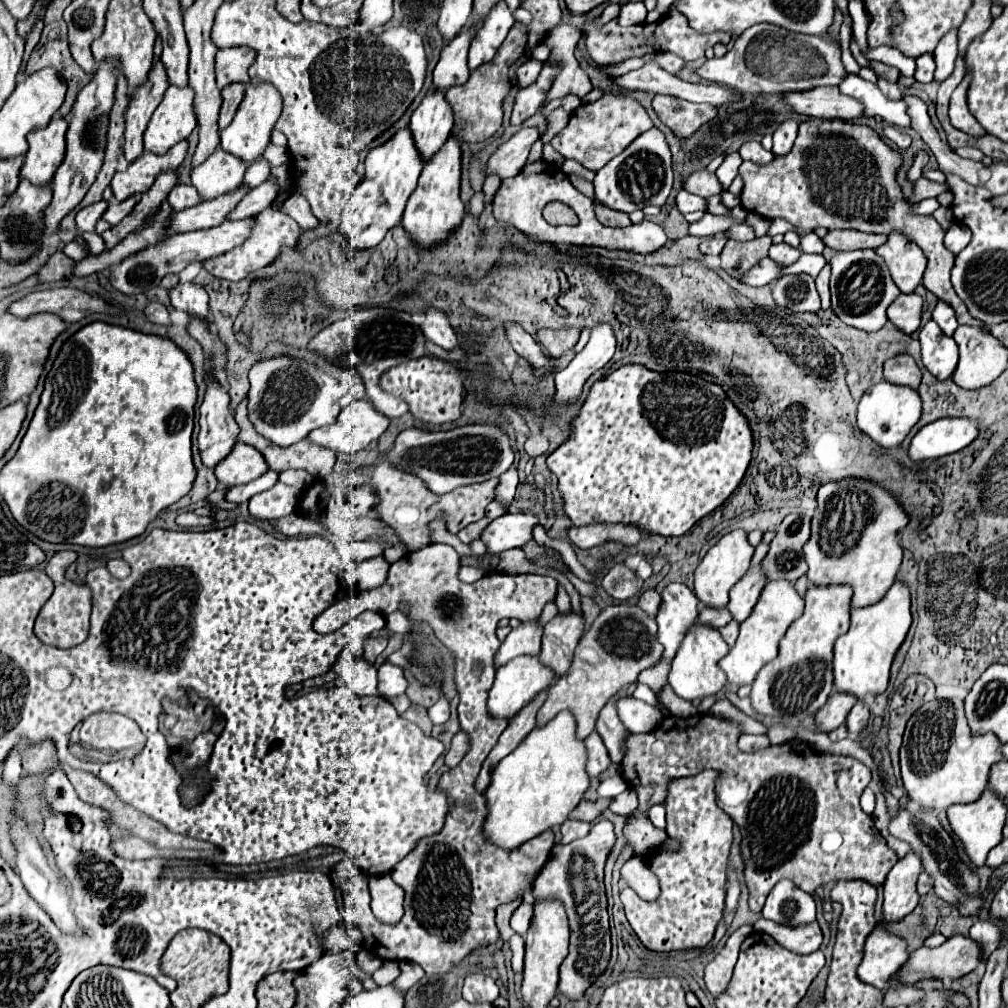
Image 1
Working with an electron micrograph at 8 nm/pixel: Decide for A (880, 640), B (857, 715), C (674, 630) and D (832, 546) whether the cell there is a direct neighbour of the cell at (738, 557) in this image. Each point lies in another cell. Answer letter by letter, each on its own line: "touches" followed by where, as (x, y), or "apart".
A: apart
B: apart
C: touches (696, 598)
D: apart

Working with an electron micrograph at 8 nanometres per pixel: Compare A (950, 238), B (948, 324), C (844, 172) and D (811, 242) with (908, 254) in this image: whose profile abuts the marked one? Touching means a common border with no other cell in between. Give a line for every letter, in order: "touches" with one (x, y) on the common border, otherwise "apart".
A: apart
B: apart
C: touches (917, 245)
D: apart

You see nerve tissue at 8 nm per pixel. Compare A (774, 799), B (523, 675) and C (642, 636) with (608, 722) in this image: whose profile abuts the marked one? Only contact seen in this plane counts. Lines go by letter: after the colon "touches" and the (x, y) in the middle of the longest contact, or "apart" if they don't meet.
A: touches (624, 748)
B: apart
C: touches (599, 713)

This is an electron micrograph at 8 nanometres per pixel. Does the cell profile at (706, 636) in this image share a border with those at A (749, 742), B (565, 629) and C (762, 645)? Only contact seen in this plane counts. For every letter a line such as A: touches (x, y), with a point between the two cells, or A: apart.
A: apart
B: apart
C: touches (721, 666)

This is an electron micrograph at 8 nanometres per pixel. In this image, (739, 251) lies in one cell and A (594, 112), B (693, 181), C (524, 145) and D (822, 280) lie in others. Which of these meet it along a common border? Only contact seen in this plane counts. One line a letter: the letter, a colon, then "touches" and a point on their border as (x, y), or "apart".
A: apart
B: apart
C: apart
D: apart

